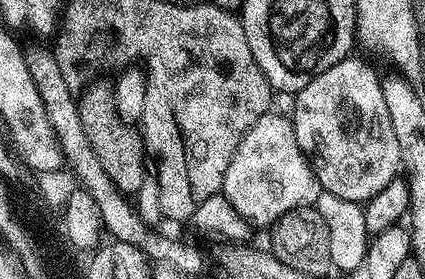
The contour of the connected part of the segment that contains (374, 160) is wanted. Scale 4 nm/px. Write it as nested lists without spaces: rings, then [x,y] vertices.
[[[349,58],[330,66],[295,93],[296,105],[290,111],[292,129],[305,153],[316,151],[310,163],[323,191],[367,202],[397,179],[402,161],[394,126],[390,126],[390,110],[386,110],[386,98],[382,98],[383,89],[379,74],[366,61]]]

